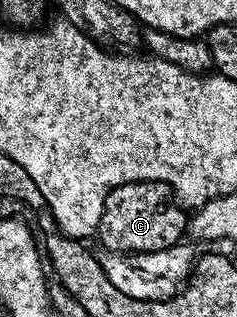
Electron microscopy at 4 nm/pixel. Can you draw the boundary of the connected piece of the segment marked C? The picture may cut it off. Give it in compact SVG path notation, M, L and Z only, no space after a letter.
M123 183L106 197L98 236L100 247L107 251L157 251L173 247L185 238L190 219L180 205L168 207L170 188L166 183Z

